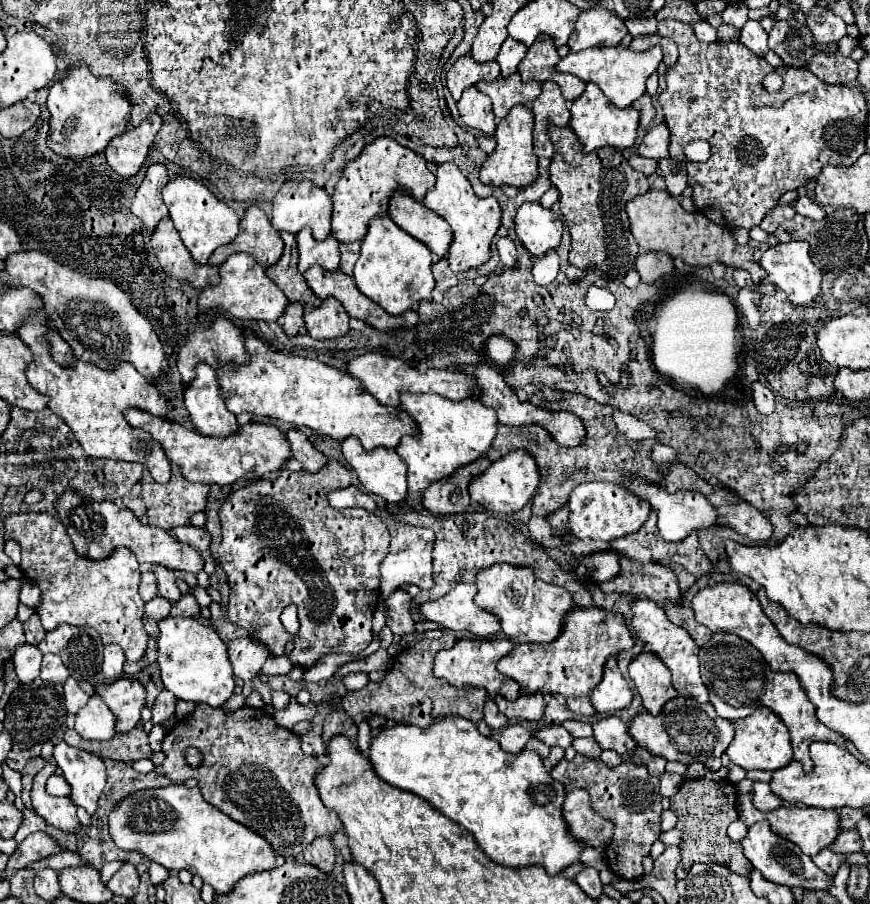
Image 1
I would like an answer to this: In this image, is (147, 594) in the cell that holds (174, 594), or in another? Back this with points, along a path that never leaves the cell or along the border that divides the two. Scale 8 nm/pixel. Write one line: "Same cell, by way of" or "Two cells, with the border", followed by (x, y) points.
Two cells, with the border (151, 571), (152, 574), (154, 574), (154, 576), (156, 577), (159, 595)

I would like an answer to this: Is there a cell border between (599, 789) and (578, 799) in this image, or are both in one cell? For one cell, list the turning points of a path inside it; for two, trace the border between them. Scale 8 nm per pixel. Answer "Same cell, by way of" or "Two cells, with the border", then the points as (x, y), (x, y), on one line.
Two cells, with the border (567, 793), (574, 790), (574, 788), (583, 788), (585, 791), (588, 791), (592, 801), (592, 808), (595, 808), (596, 812), (604, 816), (604, 818)

